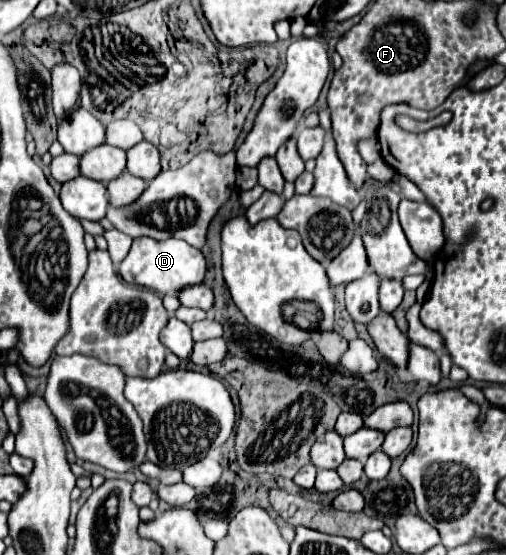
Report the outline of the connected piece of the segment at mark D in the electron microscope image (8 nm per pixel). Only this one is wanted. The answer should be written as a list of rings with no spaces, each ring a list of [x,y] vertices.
[[[137,237],[133,239],[129,255],[121,261],[119,273],[127,283],[147,287],[161,295],[177,295],[185,287],[203,283],[207,273],[207,261],[199,249],[191,247],[189,243],[183,243],[181,239],[169,237],[165,241],[157,241],[151,237]]]

